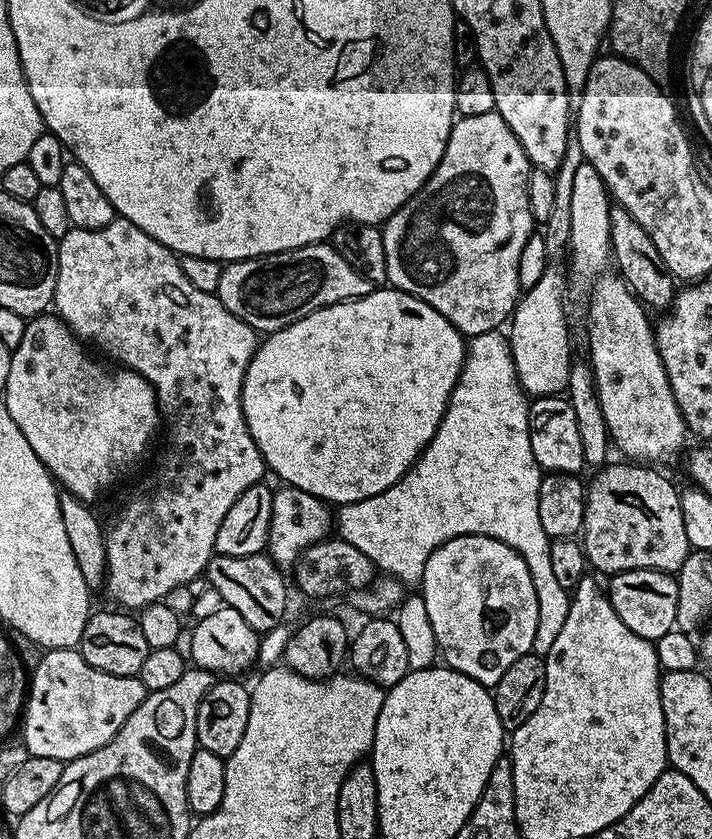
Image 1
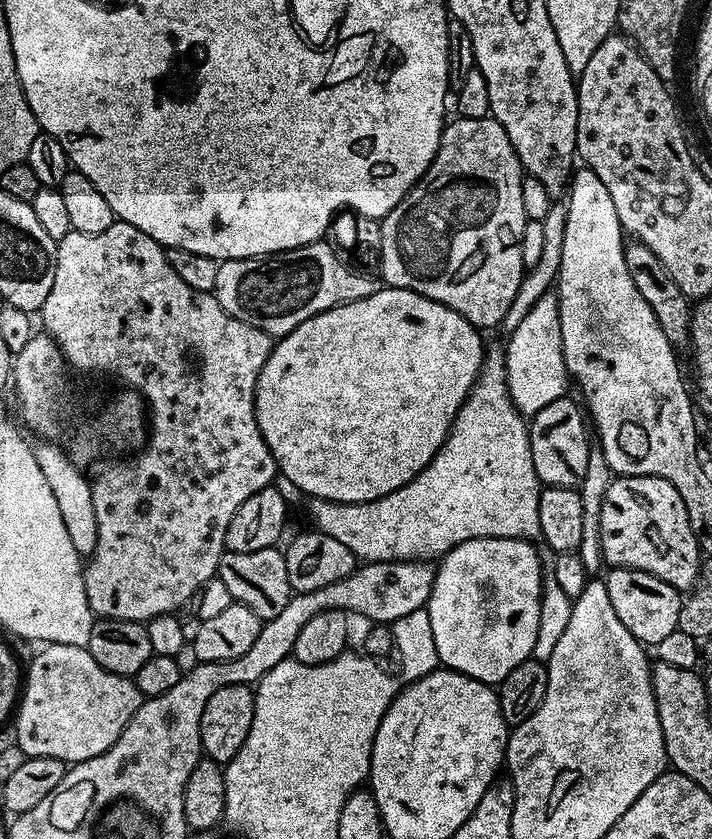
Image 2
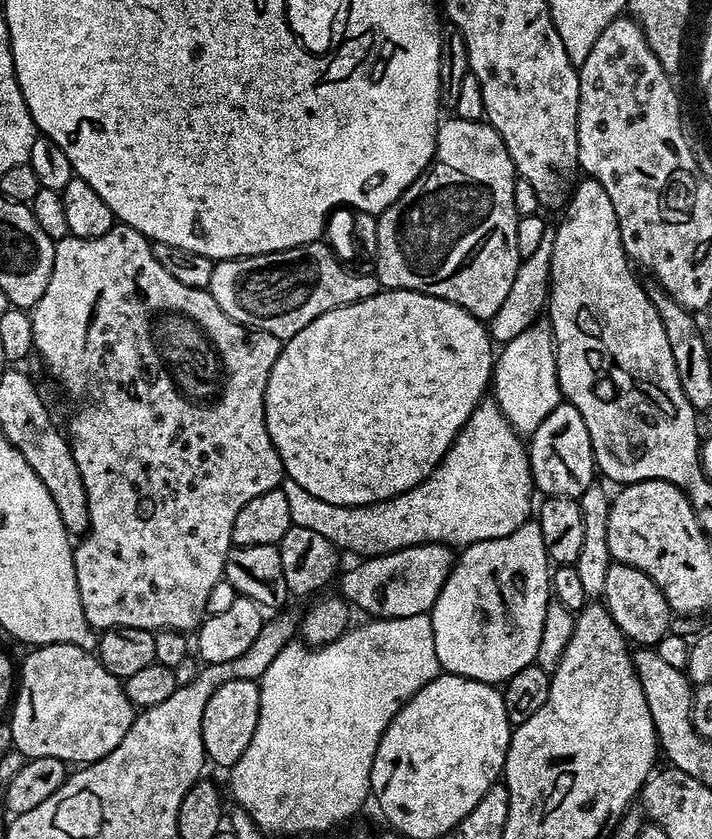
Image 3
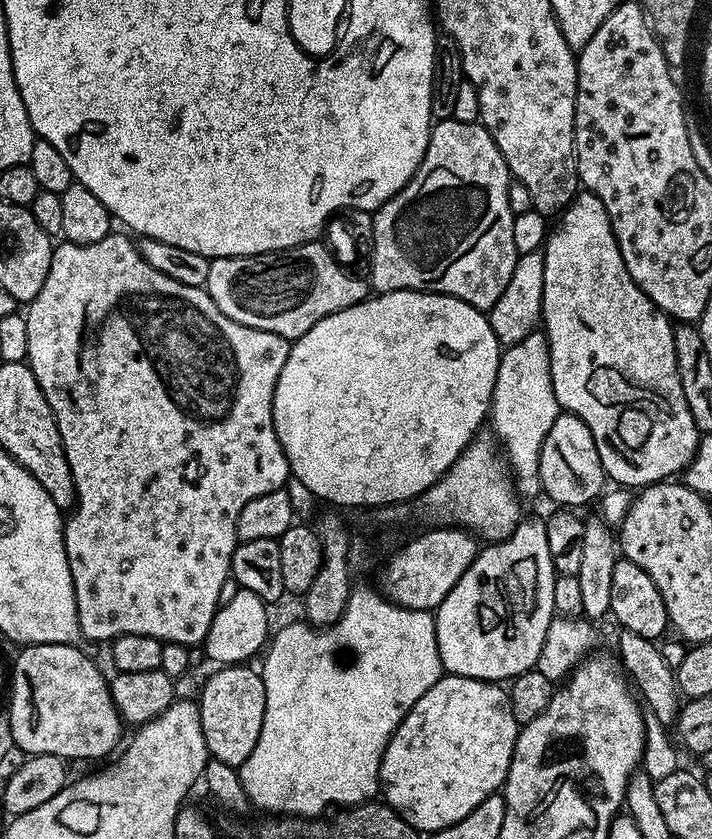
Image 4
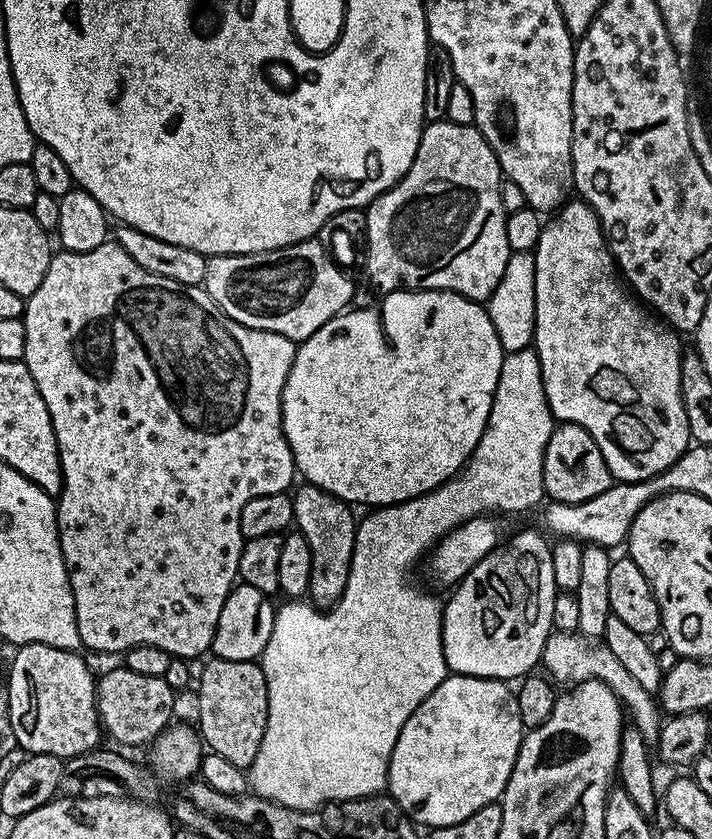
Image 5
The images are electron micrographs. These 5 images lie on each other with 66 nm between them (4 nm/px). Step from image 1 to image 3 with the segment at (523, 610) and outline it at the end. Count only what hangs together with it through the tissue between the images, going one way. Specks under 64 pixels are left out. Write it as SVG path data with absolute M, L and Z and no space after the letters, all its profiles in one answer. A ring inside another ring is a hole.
M529 522L518 526L514 534L506 534L502 538L483 540L467 545L464 552L455 557L450 574L446 578L446 586L442 586L442 594L438 594L438 602L434 602L430 613L434 626L434 650L438 654L438 662L445 673L453 676L465 676L471 680L481 680L493 686L503 685L518 670L535 661L538 654L538 641L542 639L542 622L546 622L546 606L550 603L550 561L548 548L542 542L542 530L539 523Z

